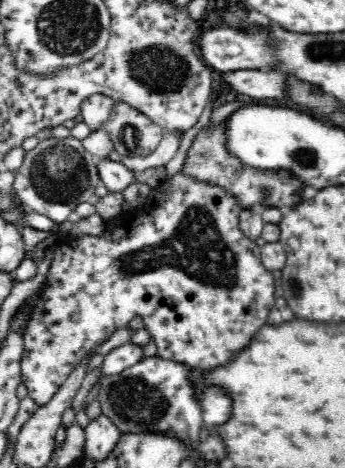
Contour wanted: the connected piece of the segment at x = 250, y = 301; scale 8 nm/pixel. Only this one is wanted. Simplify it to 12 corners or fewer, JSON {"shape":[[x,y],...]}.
{"shape":[[182,170],[64,239],[25,326],[40,407],[136,315],[193,375],[279,295],[240,200]]}

